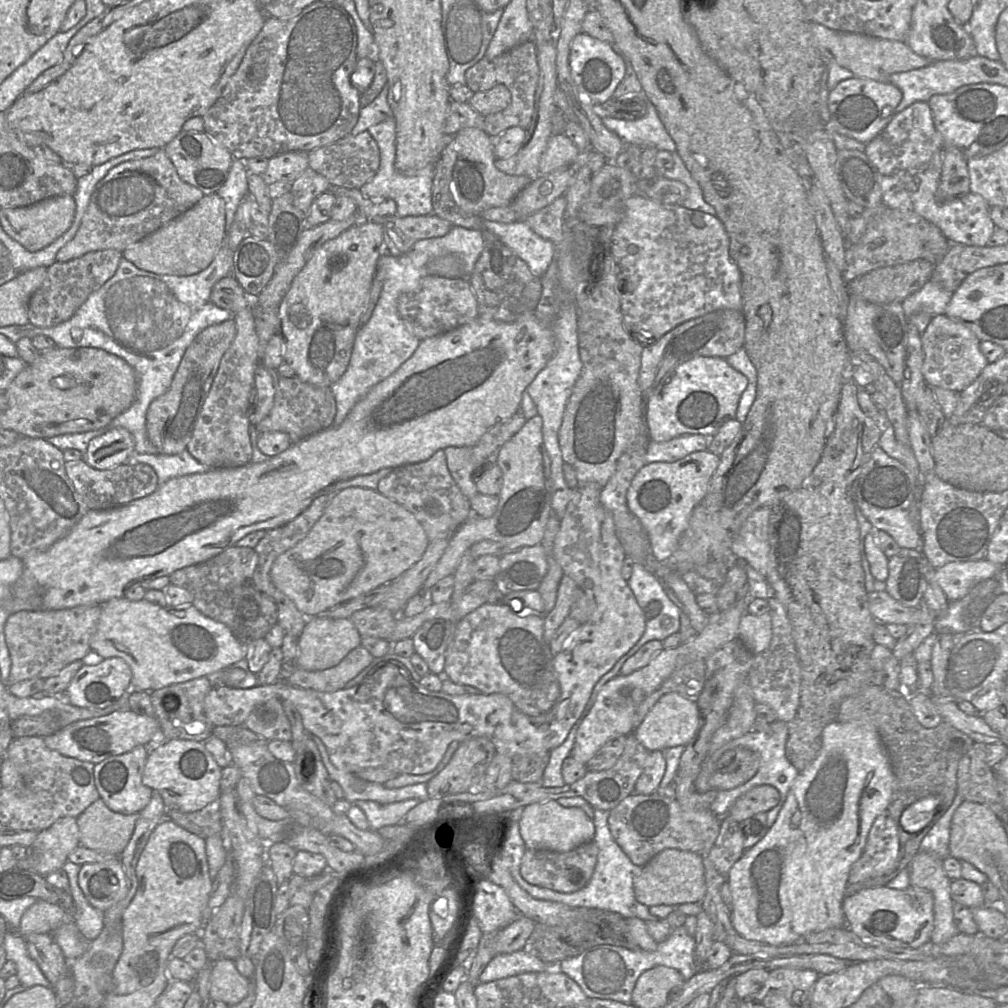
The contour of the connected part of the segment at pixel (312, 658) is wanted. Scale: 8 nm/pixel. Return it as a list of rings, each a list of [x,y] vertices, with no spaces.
[[[325,615],[307,618],[297,638],[295,667],[307,671],[321,671],[338,665],[353,649],[361,646],[361,635],[350,619],[332,619]]]

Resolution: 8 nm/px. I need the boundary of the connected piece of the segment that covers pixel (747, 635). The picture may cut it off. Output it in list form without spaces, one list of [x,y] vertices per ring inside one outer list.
[[[770,612],[763,614],[745,613],[739,623],[738,639],[753,654],[764,651],[772,637],[772,618]]]

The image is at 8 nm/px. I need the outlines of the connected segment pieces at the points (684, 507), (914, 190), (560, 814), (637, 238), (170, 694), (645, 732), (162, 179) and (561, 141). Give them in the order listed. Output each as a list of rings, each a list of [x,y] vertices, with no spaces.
[[[706,449],[674,462],[647,463],[634,476],[626,494],[627,506],[646,531],[657,560],[667,560],[676,550],[693,510],[708,492],[719,462],[720,456]]]
[[[915,102],[902,112],[894,114],[886,127],[865,146],[864,153],[881,176],[882,203],[885,207],[914,212],[937,226],[951,244],[987,246],[995,230],[990,217],[990,206],[979,195],[969,193],[951,201],[939,201],[937,190],[944,160],[944,144],[937,131],[927,102]]]
[[[557,801],[535,803],[524,807],[519,821],[520,835],[526,848],[568,852],[593,841],[595,826],[580,808],[563,807]]]
[[[642,194],[630,197],[609,246],[618,267],[623,324],[630,336],[641,345],[648,346],[690,319],[720,309],[742,311],[741,273],[730,257],[729,244],[723,224],[714,215],[681,205],[662,204]]]
[[[206,677],[171,684],[150,692],[154,717],[157,719],[162,740],[193,740],[202,742],[212,734],[213,725],[204,714],[204,699],[212,688]]]
[[[675,692],[663,695],[650,709],[640,726],[633,731],[635,738],[650,751],[663,751],[675,746],[686,746],[701,726],[701,715],[696,701]]]
[[[165,149],[150,157],[123,162],[96,184],[86,212],[74,238],[56,255],[56,261],[67,262],[106,249],[123,253],[130,245],[144,239],[197,204],[204,193],[183,181]]]
[[[564,134],[550,137],[539,163],[540,175],[546,175],[573,160],[581,150]]]

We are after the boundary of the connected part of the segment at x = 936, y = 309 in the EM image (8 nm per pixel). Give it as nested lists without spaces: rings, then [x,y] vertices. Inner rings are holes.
[[[927,282],[920,290],[902,301],[904,313],[910,318],[917,312],[932,316],[944,314],[953,292],[941,289],[933,282]]]

